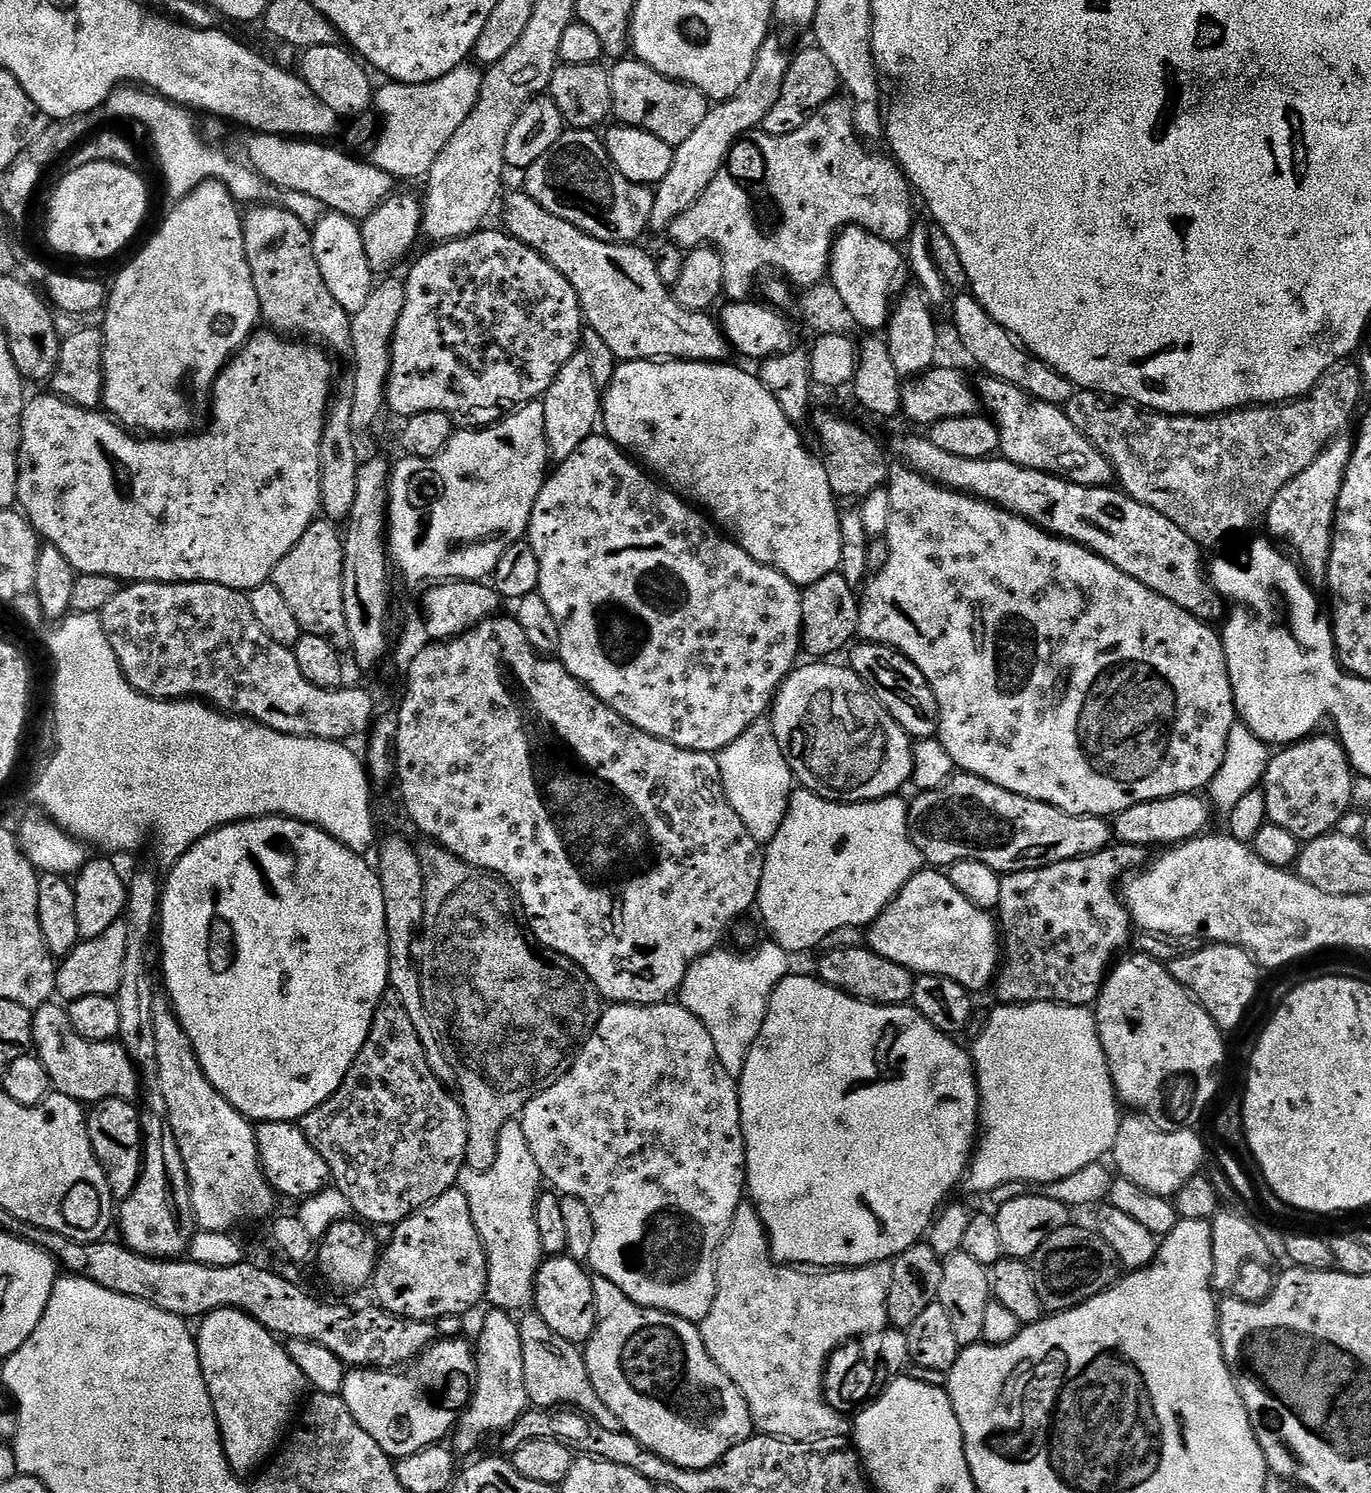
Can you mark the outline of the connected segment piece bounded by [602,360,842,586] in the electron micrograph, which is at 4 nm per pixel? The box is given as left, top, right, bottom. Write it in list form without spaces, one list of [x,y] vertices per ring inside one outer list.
[[[686,360],[617,363],[602,396],[603,431],[625,453],[651,469],[677,496],[710,514],[759,564],[772,565],[795,584],[813,584],[833,575],[840,567],[842,534],[841,509],[836,508],[838,498],[832,492],[823,463],[808,453],[800,437],[801,429],[786,418],[782,406],[759,375],[751,376],[729,366],[726,362],[702,364]]]

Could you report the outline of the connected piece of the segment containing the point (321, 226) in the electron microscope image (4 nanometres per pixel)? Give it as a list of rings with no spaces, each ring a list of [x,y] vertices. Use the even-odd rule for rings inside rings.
[[[340,212],[324,214],[311,229],[312,249],[318,262],[318,270],[322,274],[322,282],[326,282],[326,290],[330,290],[330,298],[349,314],[354,314],[366,306],[366,298],[370,298],[374,287],[374,269],[368,262],[368,255],[362,242],[360,224]]]

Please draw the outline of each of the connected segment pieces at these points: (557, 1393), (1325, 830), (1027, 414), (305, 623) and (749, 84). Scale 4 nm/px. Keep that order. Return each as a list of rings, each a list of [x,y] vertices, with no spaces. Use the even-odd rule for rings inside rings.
[[[524,1314],[519,1317],[518,1323],[522,1334],[522,1363],[526,1365],[526,1390],[531,1407],[536,1410],[575,1410],[584,1413],[598,1426],[606,1426],[606,1430],[621,1431],[618,1418],[606,1410],[602,1398],[598,1398],[598,1390],[594,1390],[594,1382],[590,1382],[583,1351],[566,1338],[558,1338],[558,1334],[554,1334],[554,1330],[550,1330],[540,1316]]]
[[[1320,735],[1281,747],[1269,759],[1262,785],[1268,823],[1289,831],[1300,842],[1329,835],[1354,804],[1354,769],[1346,750],[1335,735]]]
[[[984,378],[978,384],[978,400],[989,408],[991,419],[1000,432],[999,455],[1023,468],[1061,476],[1087,488],[1099,488],[1113,483],[1112,463],[1070,422],[1063,407],[1029,396],[1019,384],[1008,380]]]
[[[317,519],[315,524],[312,524],[306,530],[306,534],[302,534],[302,538],[294,546],[294,550],[290,550],[290,554],[286,554],[286,558],[282,558],[282,562],[278,562],[278,566],[275,570],[274,583],[276,589],[282,594],[282,598],[286,598],[286,602],[290,602],[290,610],[294,610],[294,614],[298,618],[301,629],[308,634],[319,634],[325,638],[335,637],[335,632],[338,634],[344,632],[344,607],[342,606],[342,562],[344,561],[344,542],[341,533],[338,531],[333,523],[330,523],[327,519]]]
[[[775,38],[765,40],[763,46],[758,50],[754,66],[750,70],[750,78],[739,90],[735,96],[731,96],[729,100],[717,103],[713,110],[705,111],[702,122],[696,124],[696,129],[690,134],[690,138],[686,138],[686,142],[682,142],[672,153],[672,165],[670,166],[670,174],[666,174],[666,178],[662,178],[662,182],[655,185],[654,206],[652,207],[652,223],[651,231],[667,233],[671,229],[672,224],[677,220],[684,211],[694,206],[696,199],[707,190],[710,182],[714,182],[714,178],[728,164],[728,156],[732,152],[734,145],[741,143],[745,139],[747,132],[755,133],[760,123],[771,114],[777,111],[780,95],[782,94],[782,86],[786,82],[786,74],[790,63],[790,52],[787,52]]]

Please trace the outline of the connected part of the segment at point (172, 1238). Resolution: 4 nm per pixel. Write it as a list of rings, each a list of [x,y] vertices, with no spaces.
[[[152,1090],[152,1093],[145,1098],[144,1104],[142,1103],[142,1111],[140,1114],[140,1131],[144,1133],[144,1158],[142,1161],[142,1167],[140,1169],[140,1181],[136,1189],[128,1195],[126,1199],[122,1201],[118,1208],[118,1232],[120,1232],[124,1237],[122,1237],[123,1243],[127,1247],[131,1248],[133,1252],[140,1252],[143,1256],[150,1256],[158,1260],[175,1260],[177,1258],[183,1257],[185,1253],[189,1251],[191,1242],[194,1237],[194,1217],[192,1214],[192,1191],[188,1185],[188,1175],[186,1174],[186,1166],[182,1162],[182,1154],[178,1150],[178,1142],[174,1138],[174,1130],[170,1126],[168,1121],[168,1107],[166,1102],[162,1098],[162,1094],[158,1090]]]

